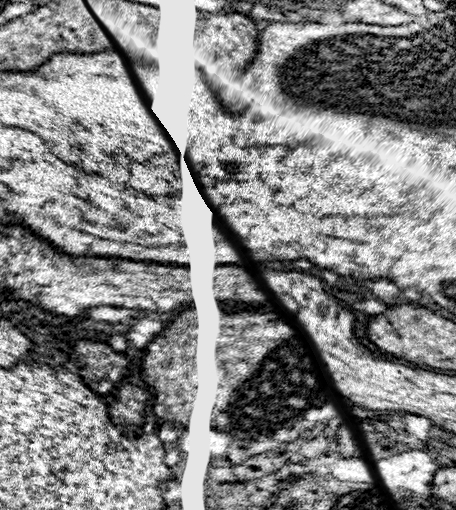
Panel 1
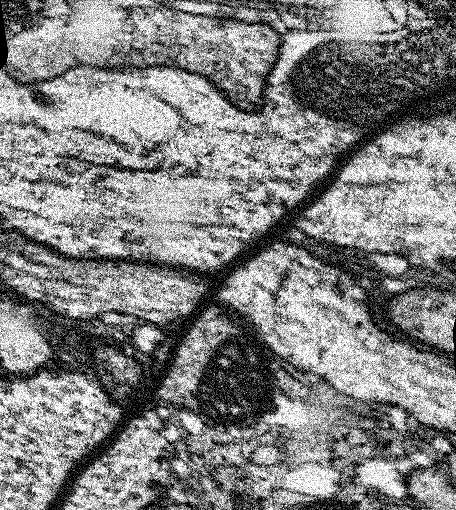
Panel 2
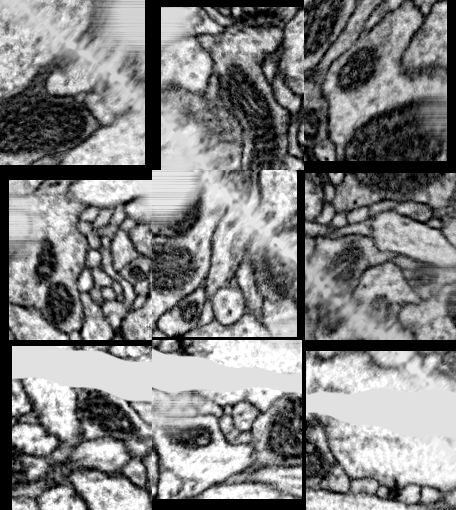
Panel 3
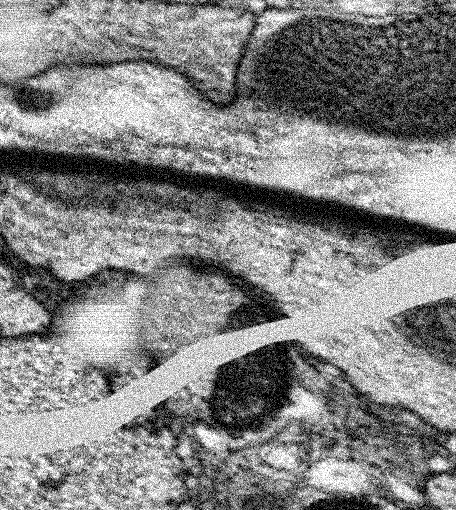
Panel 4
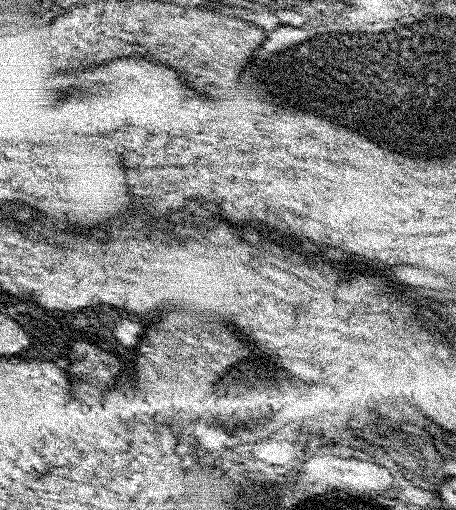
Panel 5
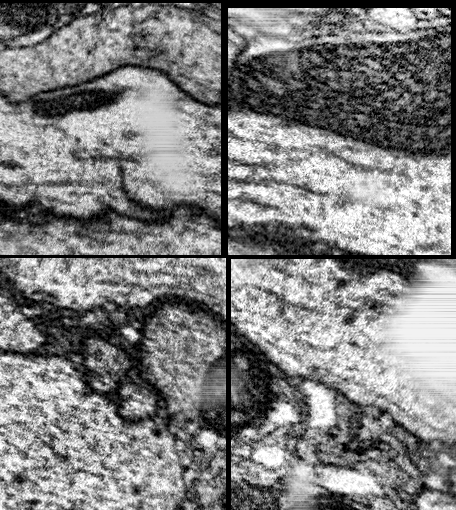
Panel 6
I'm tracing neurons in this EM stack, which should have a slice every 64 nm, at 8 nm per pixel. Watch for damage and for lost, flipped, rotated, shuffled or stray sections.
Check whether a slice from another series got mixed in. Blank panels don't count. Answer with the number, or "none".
3

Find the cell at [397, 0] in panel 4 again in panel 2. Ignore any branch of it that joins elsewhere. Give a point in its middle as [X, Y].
[397, 8]

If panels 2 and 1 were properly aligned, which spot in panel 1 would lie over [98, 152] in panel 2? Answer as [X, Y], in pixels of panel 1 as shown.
[98, 142]

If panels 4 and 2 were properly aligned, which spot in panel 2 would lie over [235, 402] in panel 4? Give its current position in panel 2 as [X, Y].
[219, 399]

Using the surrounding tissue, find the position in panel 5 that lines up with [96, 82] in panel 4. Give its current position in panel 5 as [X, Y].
[96, 79]

